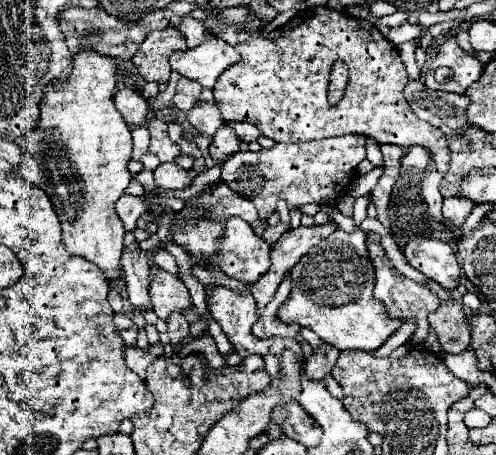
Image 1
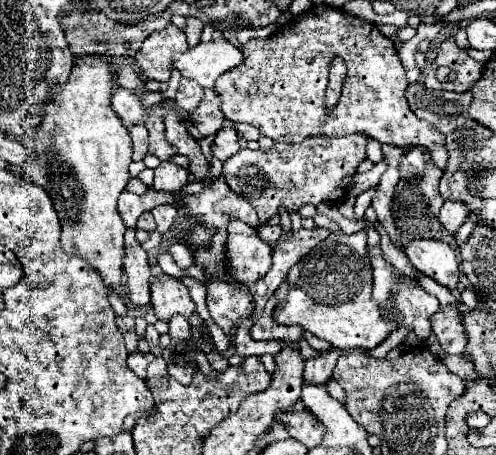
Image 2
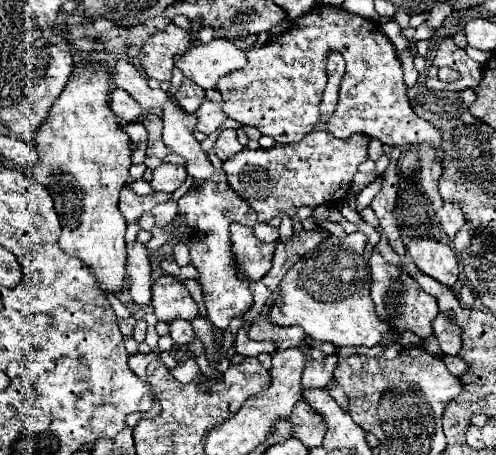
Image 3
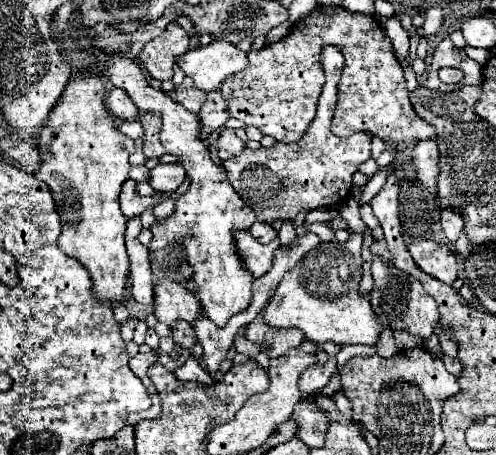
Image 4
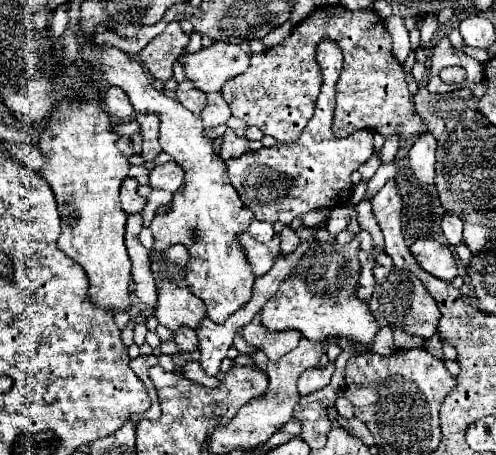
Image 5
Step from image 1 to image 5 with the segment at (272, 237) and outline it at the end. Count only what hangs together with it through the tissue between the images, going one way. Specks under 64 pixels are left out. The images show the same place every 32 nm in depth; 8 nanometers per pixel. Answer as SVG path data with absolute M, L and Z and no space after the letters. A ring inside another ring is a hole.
M254 220L254 222L250 224L248 232L250 232L250 236L252 236L254 240L258 240L258 242L270 242L272 236L276 234L276 232L272 230L272 224L268 224L268 222L258 222L258 220Z

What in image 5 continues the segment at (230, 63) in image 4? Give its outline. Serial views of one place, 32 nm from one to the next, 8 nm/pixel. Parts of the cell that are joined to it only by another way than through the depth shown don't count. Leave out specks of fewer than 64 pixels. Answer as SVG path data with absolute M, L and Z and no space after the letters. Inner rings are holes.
M212 42L208 48L180 56L178 62L196 88L202 92L218 92L226 80L232 80L248 68L250 58L244 50L240 50L240 46Z

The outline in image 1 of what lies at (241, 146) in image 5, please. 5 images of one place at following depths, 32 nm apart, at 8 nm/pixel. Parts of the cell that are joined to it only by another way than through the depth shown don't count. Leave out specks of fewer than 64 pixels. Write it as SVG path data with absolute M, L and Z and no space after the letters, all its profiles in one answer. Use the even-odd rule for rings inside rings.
M228 126L218 128L218 132L214 134L212 144L208 148L212 160L216 160L216 162L224 160L226 156L232 156L238 150L240 150L240 142L236 140L236 136L232 136L232 128L228 128Z

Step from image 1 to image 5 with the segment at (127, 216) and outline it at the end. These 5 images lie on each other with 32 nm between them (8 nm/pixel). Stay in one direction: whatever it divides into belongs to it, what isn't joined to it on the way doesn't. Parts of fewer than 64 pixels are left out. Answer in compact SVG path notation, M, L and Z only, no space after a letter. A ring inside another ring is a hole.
M126 178L126 180L122 182L120 202L122 202L122 208L124 208L124 212L126 212L128 216L142 212L144 206L146 206L146 200L140 198L140 196L136 194L136 190L138 190L138 182L136 182L134 178Z

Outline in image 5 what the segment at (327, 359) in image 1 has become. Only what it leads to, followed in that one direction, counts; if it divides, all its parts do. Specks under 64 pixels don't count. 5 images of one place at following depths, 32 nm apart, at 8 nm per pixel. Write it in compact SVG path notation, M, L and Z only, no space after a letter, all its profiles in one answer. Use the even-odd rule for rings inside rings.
M330 362L324 368L320 368L320 366L308 368L308 372L304 372L300 376L300 380L298 380L298 392L300 392L300 396L308 396L308 394L312 394L316 390L322 390L330 382L332 374L334 374L334 362Z

